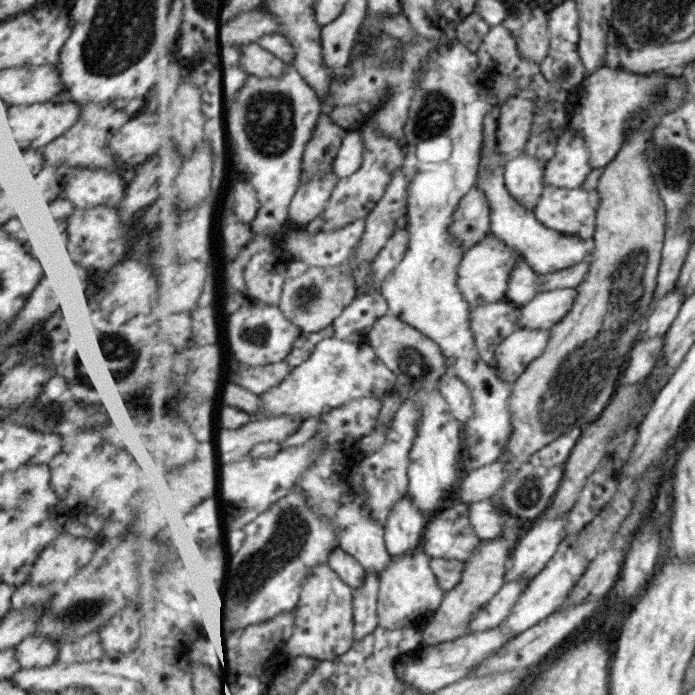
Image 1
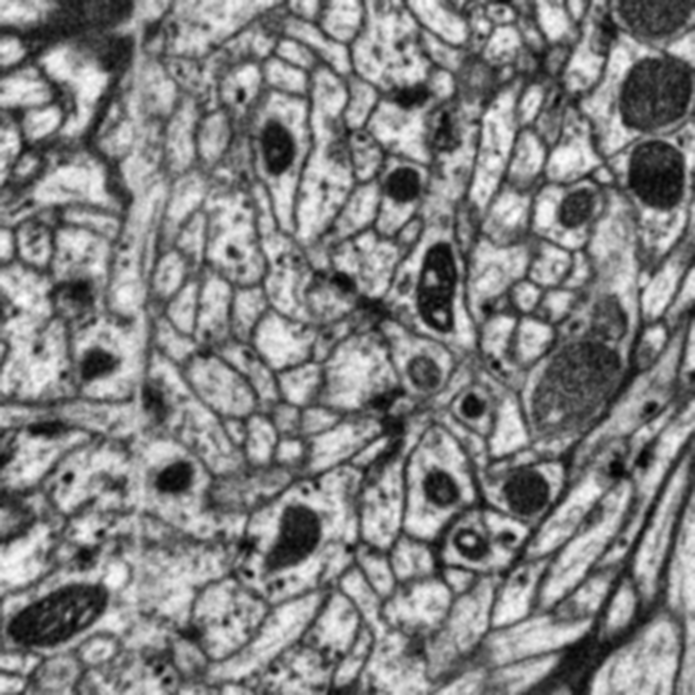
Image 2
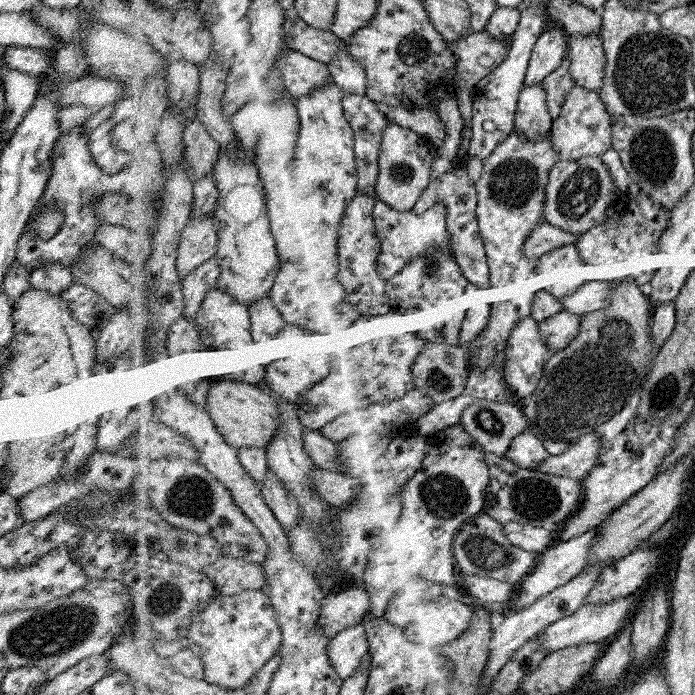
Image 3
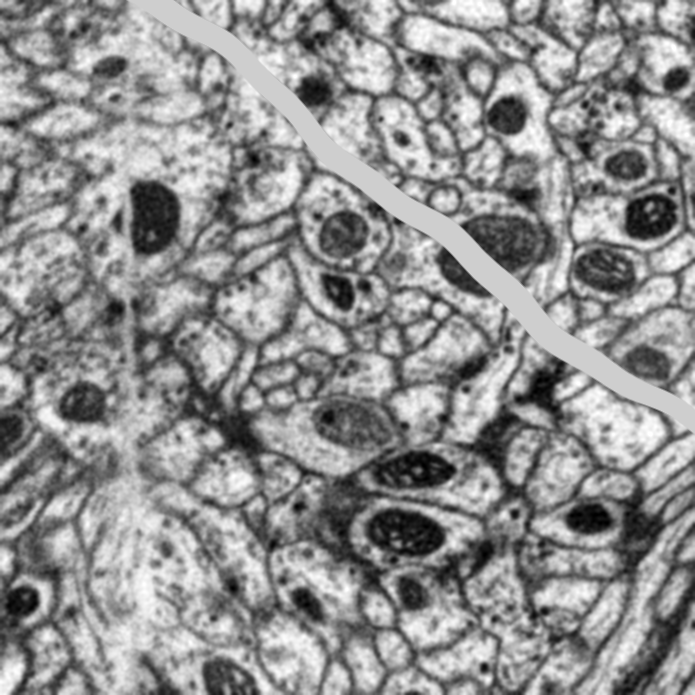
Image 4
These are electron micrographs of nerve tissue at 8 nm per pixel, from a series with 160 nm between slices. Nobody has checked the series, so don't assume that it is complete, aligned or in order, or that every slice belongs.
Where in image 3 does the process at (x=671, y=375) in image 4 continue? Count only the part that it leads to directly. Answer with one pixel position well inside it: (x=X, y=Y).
(x=581, y=389)

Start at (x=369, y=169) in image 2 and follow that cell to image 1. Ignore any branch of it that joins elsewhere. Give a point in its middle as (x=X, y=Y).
(x=350, y=161)

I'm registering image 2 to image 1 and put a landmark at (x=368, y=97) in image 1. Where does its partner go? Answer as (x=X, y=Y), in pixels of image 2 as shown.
(x=368, y=101)

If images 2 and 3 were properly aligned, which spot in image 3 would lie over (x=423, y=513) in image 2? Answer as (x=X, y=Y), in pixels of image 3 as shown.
(x=423, y=518)

